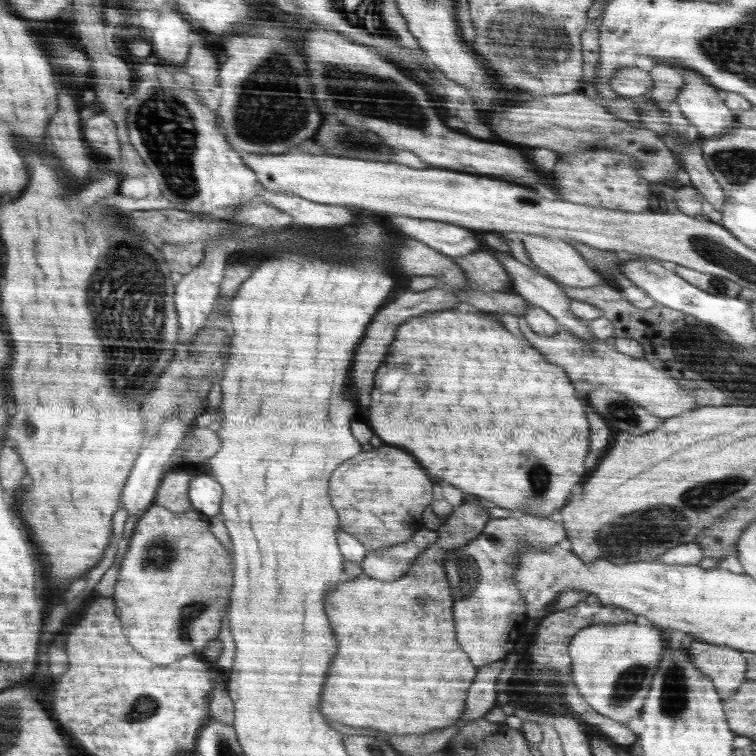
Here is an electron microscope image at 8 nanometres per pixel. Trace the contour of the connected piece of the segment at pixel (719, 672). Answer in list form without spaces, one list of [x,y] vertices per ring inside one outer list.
[[[696,640],[688,648],[688,653],[688,660],[692,660],[700,672],[710,676],[713,682],[716,680],[714,684],[722,700],[732,698],[745,683],[746,662],[734,648]]]

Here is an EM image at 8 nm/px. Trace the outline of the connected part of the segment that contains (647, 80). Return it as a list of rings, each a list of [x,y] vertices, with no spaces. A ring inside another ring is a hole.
[[[620,68],[612,74],[611,87],[622,97],[633,98],[636,96],[649,96],[655,81],[650,72],[636,68]]]

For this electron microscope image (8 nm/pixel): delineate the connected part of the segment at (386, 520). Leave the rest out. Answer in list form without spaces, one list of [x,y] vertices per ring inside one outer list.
[[[382,444],[378,448],[364,451],[356,455],[354,459],[347,460],[331,476],[330,490],[331,500],[335,511],[339,515],[339,523],[342,530],[360,541],[367,550],[388,550],[394,544],[408,542],[414,532],[423,526],[422,512],[432,502],[432,482],[424,474],[424,470],[416,464],[416,460],[408,454],[404,454],[398,448],[388,448]]]

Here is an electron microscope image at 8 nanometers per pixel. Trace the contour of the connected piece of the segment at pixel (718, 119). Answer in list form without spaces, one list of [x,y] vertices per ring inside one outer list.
[[[672,65],[672,67],[676,71],[682,71],[684,81],[686,81],[686,84],[678,92],[678,99],[675,103],[678,104],[682,115],[690,120],[698,139],[728,135],[732,128],[739,125],[736,116],[734,116],[734,110],[724,104],[724,98],[726,98],[724,94],[726,92],[722,92],[722,90],[710,85],[706,77],[694,70],[679,65]]]

